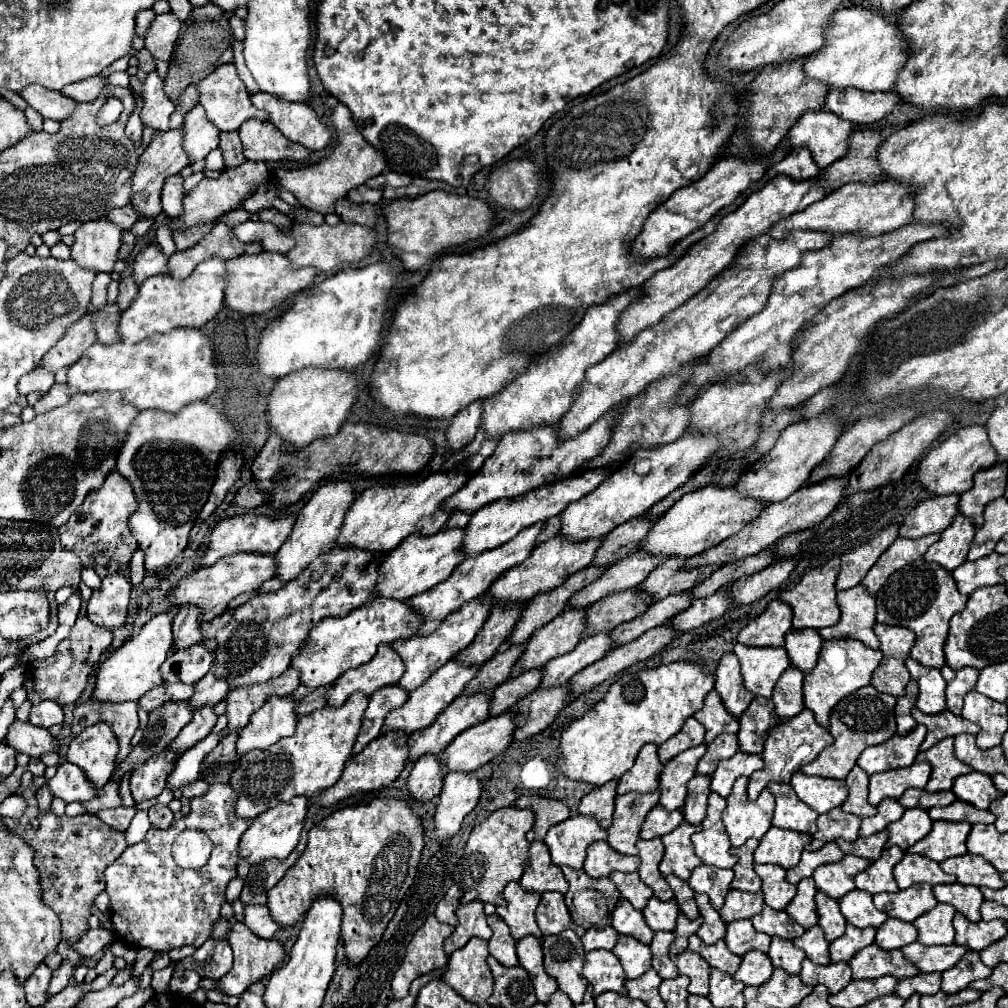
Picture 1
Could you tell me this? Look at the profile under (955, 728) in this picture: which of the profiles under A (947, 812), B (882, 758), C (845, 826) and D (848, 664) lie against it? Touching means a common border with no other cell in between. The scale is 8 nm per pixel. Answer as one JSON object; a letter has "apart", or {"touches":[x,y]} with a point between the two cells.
{"A":"apart","B":{"touches":[925,734]},"C":"apart","D":"apart"}

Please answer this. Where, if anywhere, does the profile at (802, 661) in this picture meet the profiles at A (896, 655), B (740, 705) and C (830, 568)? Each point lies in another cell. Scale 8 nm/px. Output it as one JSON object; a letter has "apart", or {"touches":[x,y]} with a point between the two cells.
{"A":"apart","B":"apart","C":{"touches":[806,627]}}

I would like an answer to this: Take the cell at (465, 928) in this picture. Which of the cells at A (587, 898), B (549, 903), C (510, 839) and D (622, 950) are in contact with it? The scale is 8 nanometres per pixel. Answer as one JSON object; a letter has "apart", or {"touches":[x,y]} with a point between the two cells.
{"A":"apart","B":"apart","C":{"touches":[472,901]},"D":"apart"}

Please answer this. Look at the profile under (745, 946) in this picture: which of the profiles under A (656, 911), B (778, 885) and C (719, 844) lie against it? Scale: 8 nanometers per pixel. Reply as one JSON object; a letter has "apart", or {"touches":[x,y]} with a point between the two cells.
{"A":"apart","B":"apart","C":"apart"}

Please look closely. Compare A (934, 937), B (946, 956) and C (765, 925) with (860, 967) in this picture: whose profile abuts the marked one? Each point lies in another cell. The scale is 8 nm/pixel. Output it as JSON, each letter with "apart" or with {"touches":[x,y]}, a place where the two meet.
{"A":"apart","B":{"touches":[909,960]},"C":"apart"}

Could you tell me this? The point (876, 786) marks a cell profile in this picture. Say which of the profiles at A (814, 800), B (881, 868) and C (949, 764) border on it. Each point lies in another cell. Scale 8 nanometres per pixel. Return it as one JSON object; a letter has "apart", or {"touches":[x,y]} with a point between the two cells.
{"A":"apart","B":"apart","C":{"touches":[930,770]}}

